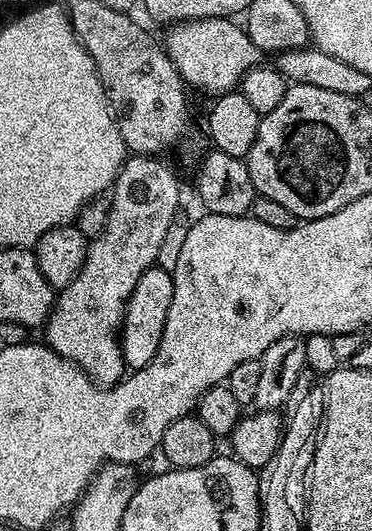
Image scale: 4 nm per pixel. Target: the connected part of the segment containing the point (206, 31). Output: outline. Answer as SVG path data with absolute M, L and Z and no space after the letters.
M216 16L206 20L187 20L184 22L174 22L168 25L169 32L163 36L163 47L171 62L177 67L177 72L181 79L185 81L190 89L202 88L205 92L220 94L222 92L234 91L240 85L241 80L252 68L258 67L262 63L263 53L251 42L251 38L245 33L244 27L240 23L229 18Z

